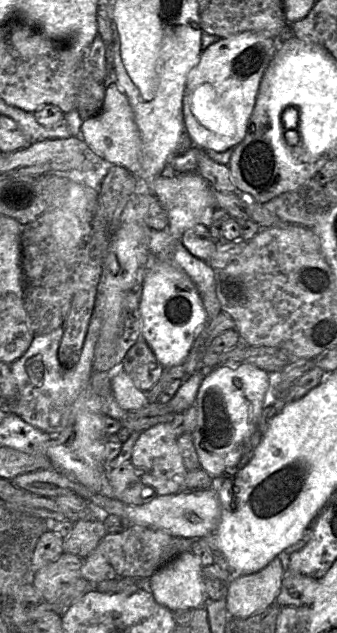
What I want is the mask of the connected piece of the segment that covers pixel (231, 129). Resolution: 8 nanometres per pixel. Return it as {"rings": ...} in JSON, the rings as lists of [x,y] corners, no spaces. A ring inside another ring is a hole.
{"rings":[[[245,31],[220,38],[202,51],[198,64],[188,73],[182,102],[185,132],[190,136],[195,147],[205,151],[223,152],[234,149],[242,142],[255,106],[261,79],[276,50],[275,38]]]}

